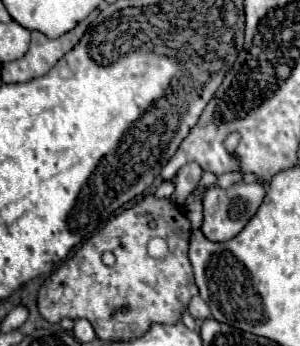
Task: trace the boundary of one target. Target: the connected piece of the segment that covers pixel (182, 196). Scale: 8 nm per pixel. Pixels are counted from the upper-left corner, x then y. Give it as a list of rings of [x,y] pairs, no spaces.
[[[189,162],[189,164],[185,164],[181,170],[179,170],[179,174],[175,176],[175,180],[173,180],[173,184],[175,184],[175,192],[171,194],[171,204],[175,204],[175,206],[185,206],[185,200],[193,194],[193,190],[197,188],[197,184],[199,184],[199,180],[201,180],[201,174],[203,174],[203,170],[201,170],[201,166],[199,164],[195,164],[195,162]]]

